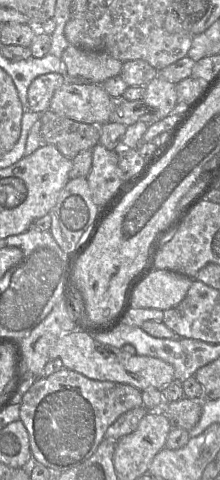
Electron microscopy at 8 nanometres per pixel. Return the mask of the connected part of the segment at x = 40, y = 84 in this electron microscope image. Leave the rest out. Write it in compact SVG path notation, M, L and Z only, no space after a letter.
M60 73L43 74L35 78L28 88L28 104L31 111L42 114L50 107L55 91L67 80Z

